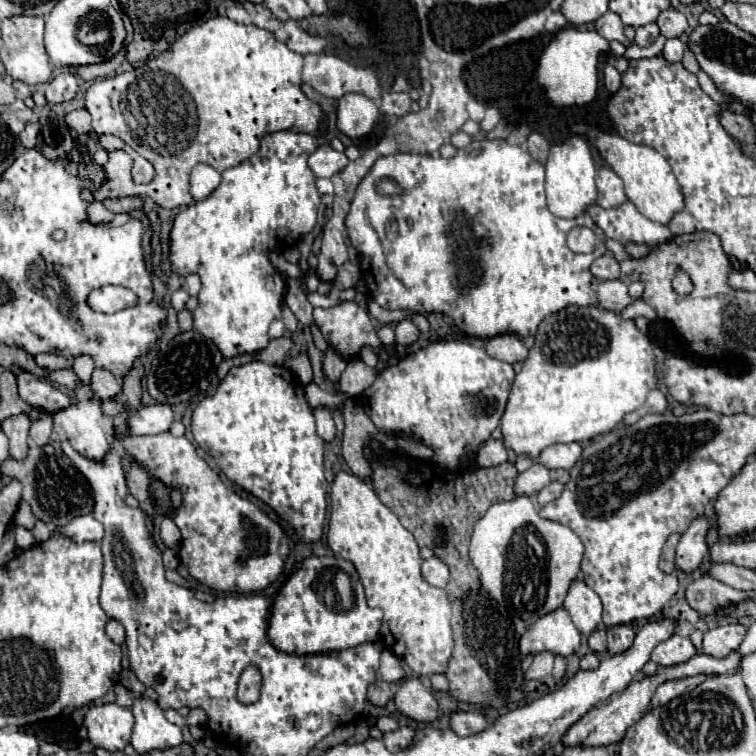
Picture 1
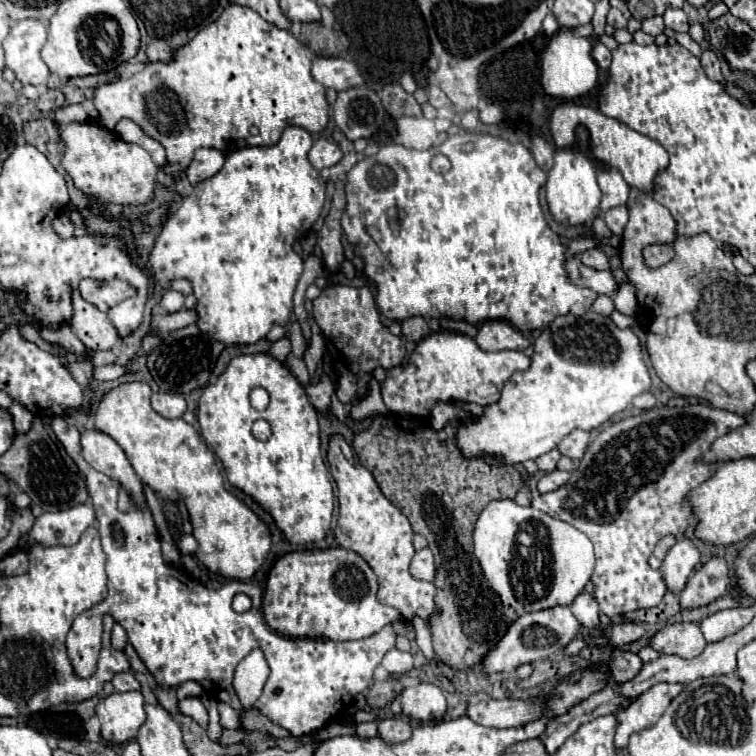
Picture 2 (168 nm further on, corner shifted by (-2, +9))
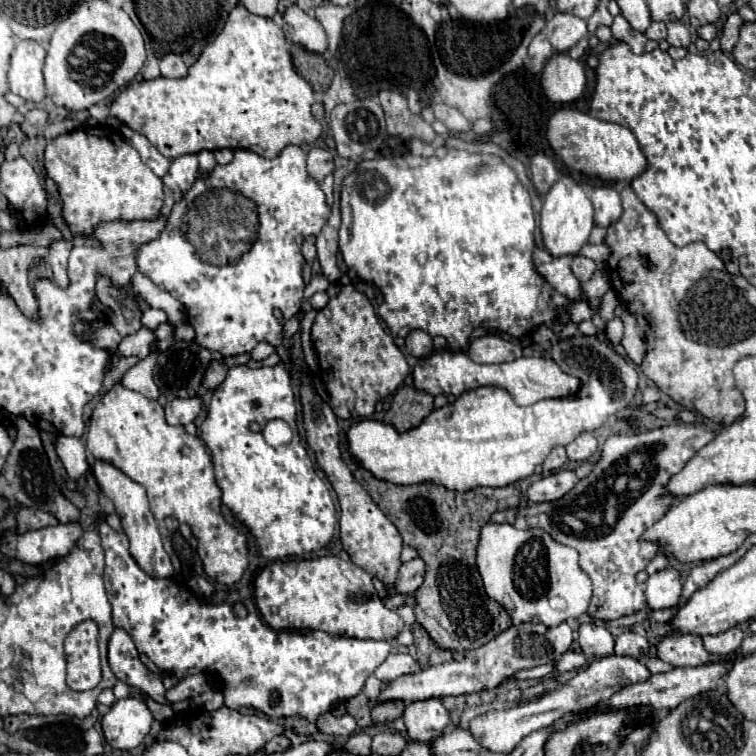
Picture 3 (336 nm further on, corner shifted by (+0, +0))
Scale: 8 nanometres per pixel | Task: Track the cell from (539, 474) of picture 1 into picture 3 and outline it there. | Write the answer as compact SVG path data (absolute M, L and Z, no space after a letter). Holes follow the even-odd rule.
M557 446L557 448L551 450L551 454L547 456L547 460L543 462L543 472L549 474L549 472L553 472L553 470L559 470L565 462L567 462L565 448L563 448L563 446Z

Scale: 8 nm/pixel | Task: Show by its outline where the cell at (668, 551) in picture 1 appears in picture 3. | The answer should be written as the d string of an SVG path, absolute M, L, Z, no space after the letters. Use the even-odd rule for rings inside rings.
M659 552L649 564L647 564L647 574L655 574L655 572L659 572L659 570L663 570L663 568L667 568L669 566L669 560L667 560L667 556L663 554L663 552Z

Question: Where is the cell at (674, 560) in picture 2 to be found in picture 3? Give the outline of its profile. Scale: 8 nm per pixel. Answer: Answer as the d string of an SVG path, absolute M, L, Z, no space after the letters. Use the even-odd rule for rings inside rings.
M665 568L645 582L645 598L651 610L673 608L677 606L681 596L681 576L673 568Z

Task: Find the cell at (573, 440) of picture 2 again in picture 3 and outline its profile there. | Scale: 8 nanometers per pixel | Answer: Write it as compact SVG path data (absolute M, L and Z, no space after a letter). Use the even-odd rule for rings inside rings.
M583 432L571 444L567 444L569 460L589 460L595 452L597 452L597 440L593 432Z

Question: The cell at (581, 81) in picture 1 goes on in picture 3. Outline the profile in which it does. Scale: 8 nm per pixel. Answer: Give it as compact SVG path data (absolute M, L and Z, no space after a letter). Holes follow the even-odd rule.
M553 54L541 74L541 88L551 102L573 102L585 90L583 64L573 60L569 54Z

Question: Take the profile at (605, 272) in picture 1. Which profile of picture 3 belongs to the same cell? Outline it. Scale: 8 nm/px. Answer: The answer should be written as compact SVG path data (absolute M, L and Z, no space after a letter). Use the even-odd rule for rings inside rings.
M573 256L573 262L571 262L571 272L581 280L581 282L587 282L593 272L595 272L595 262L591 258L585 258L585 256Z

